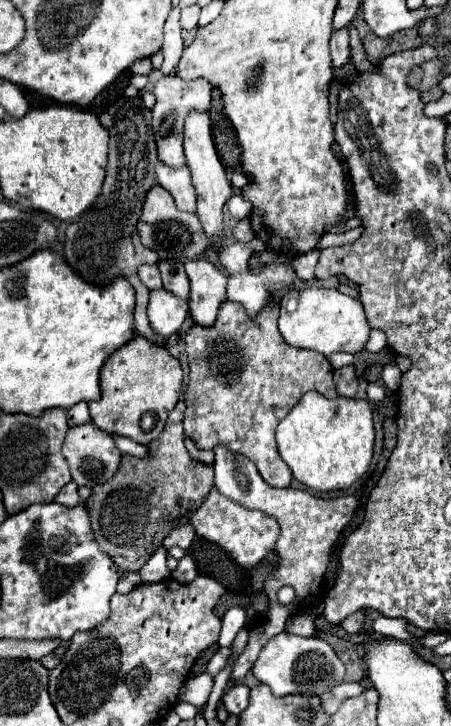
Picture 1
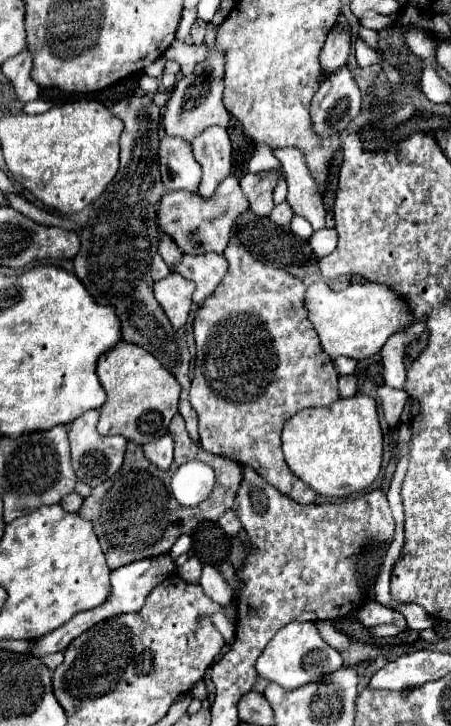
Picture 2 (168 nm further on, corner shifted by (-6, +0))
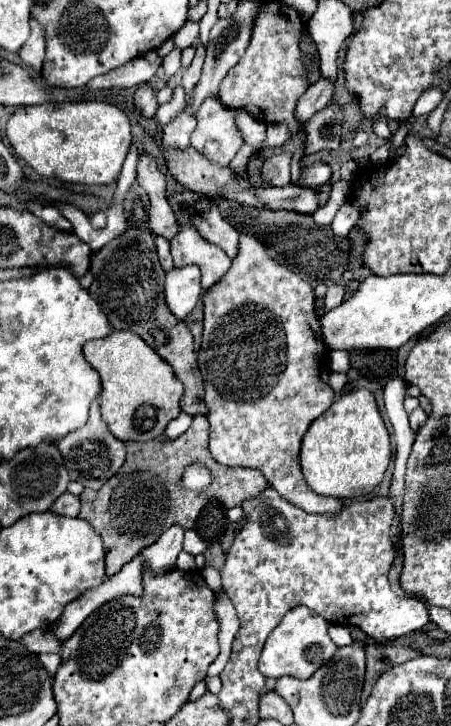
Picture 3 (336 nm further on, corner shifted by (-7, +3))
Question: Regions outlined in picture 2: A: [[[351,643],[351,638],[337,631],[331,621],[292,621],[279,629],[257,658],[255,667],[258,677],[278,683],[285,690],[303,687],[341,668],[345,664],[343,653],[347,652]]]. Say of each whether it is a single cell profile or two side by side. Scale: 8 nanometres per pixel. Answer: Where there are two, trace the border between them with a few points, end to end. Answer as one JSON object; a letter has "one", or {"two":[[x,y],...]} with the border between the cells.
{"A":{"two":[[316,622],[315,624],[322,637],[342,653]]}}

